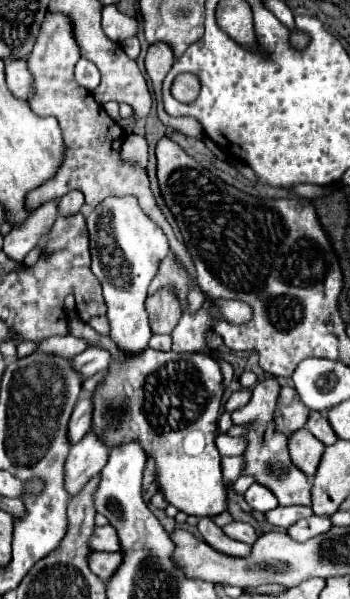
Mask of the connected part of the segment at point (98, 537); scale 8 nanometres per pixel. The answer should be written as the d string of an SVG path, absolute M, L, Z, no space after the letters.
M112 525L96 527L90 543L94 545L96 551L120 551L120 539L118 539L118 533Z

